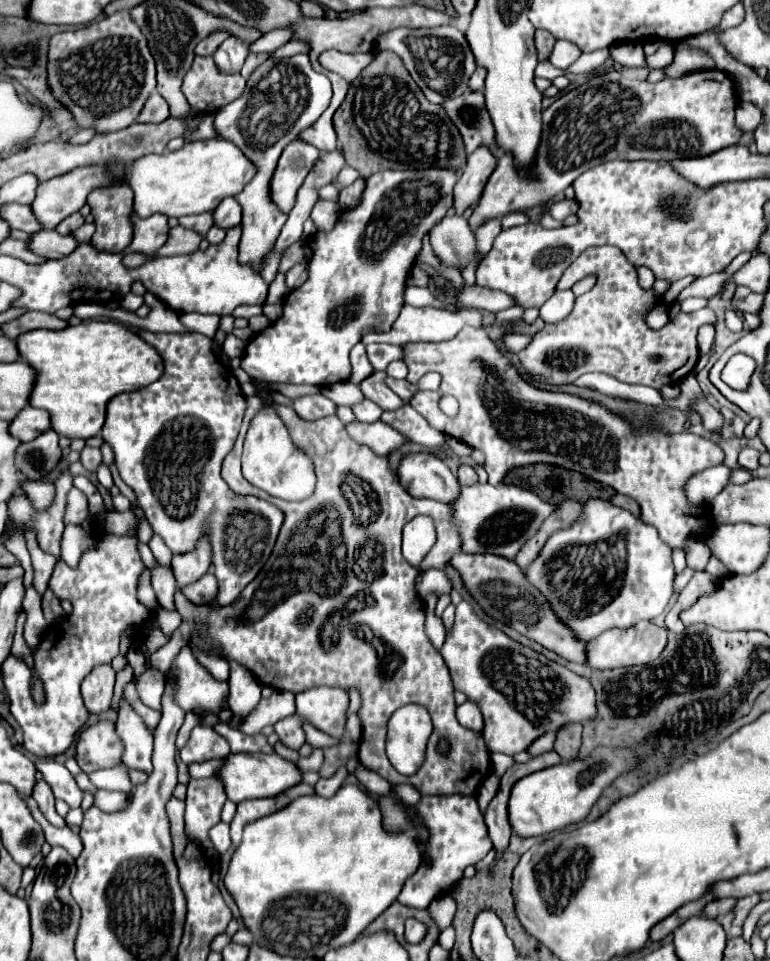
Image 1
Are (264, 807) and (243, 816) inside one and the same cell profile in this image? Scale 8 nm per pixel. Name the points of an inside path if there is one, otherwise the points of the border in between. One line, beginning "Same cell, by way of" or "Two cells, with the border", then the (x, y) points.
Same cell, by way of (251, 809)

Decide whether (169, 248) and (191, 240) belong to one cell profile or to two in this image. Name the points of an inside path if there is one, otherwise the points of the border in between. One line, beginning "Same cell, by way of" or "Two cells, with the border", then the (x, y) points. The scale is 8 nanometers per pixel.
Same cell, by way of (181, 245)

